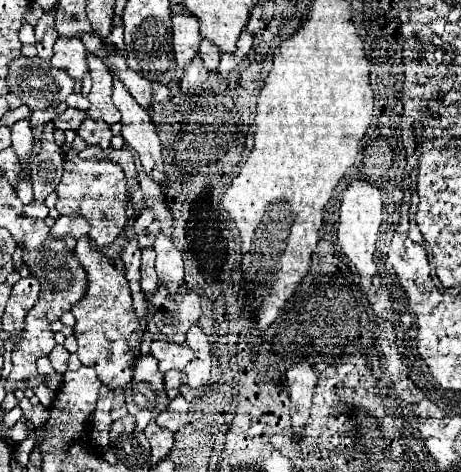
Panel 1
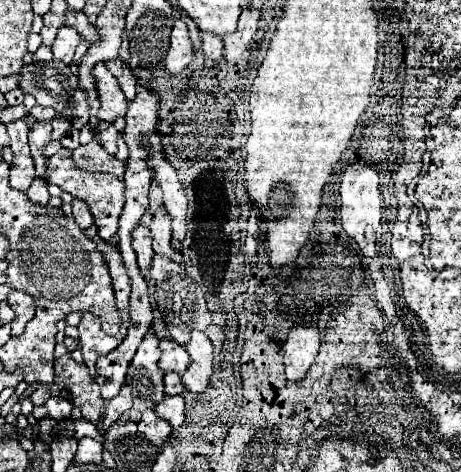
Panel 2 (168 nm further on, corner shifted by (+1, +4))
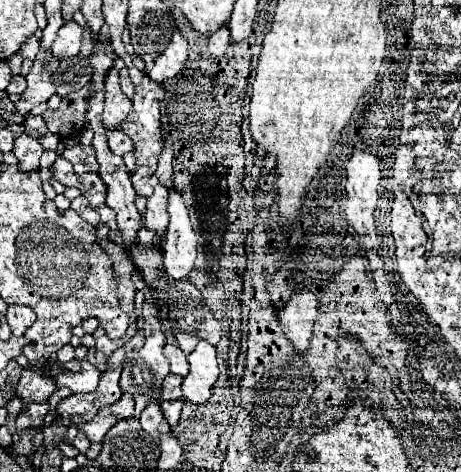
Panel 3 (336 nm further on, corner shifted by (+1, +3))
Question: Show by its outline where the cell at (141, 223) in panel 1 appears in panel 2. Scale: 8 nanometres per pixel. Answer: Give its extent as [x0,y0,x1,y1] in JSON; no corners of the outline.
[149,184,163,213]

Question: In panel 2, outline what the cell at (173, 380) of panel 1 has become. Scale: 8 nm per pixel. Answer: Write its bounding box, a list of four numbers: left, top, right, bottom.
[165,373,181,395]

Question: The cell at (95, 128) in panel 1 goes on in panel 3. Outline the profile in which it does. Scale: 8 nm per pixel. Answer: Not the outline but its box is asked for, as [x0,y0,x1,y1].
[107,128,133,156]

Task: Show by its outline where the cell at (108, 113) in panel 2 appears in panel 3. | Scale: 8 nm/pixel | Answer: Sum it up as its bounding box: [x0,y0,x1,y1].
[103,68,131,128]

